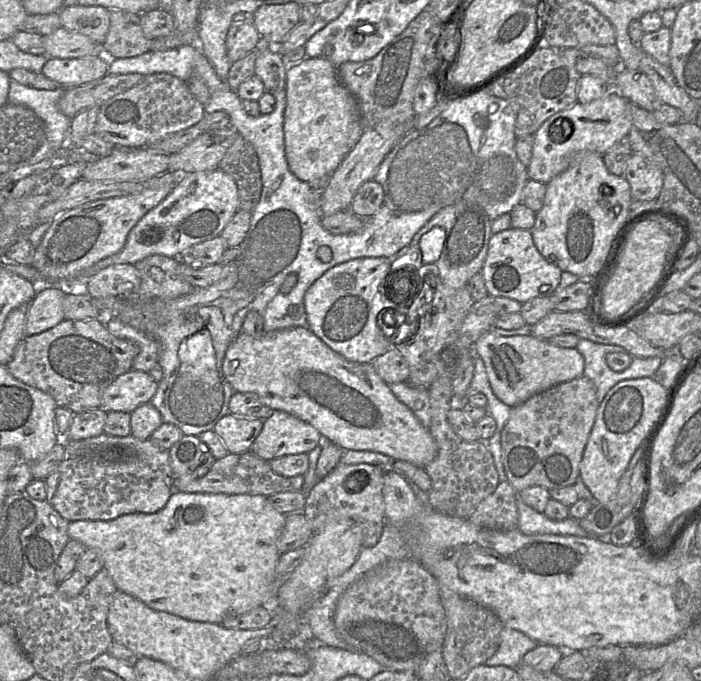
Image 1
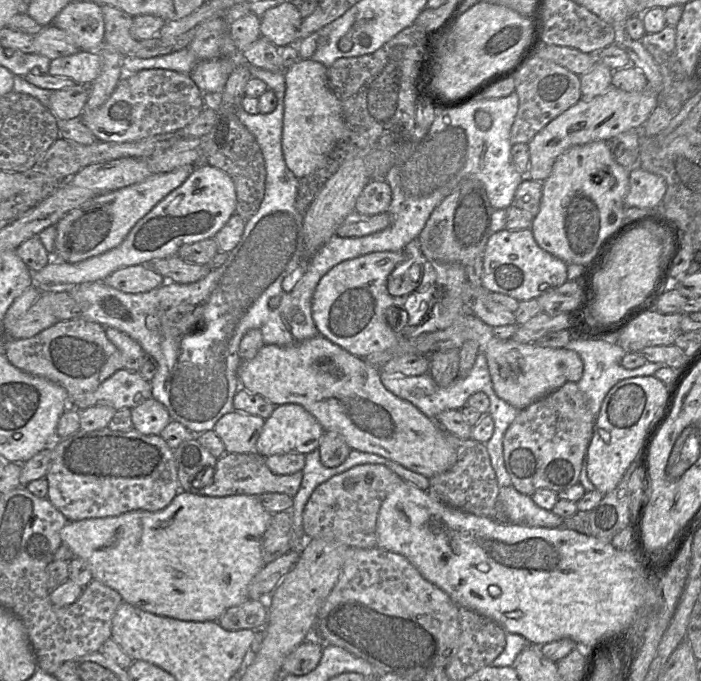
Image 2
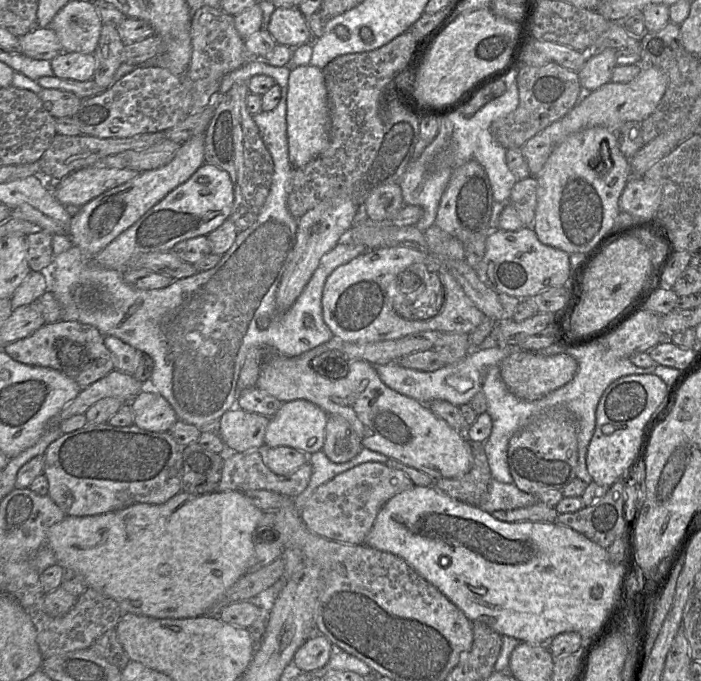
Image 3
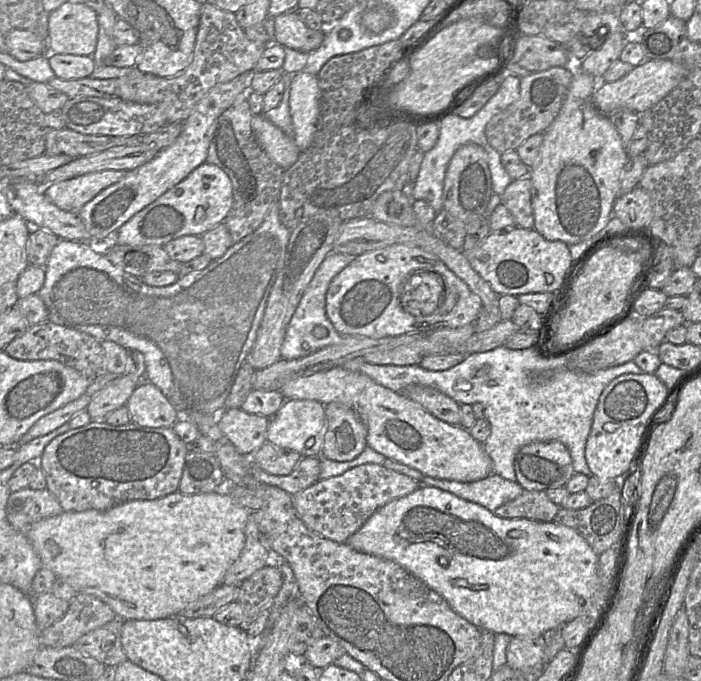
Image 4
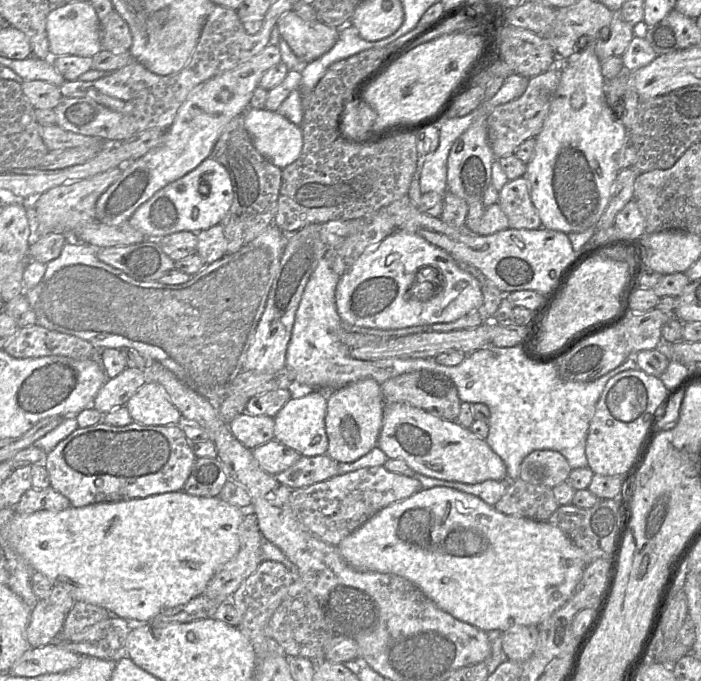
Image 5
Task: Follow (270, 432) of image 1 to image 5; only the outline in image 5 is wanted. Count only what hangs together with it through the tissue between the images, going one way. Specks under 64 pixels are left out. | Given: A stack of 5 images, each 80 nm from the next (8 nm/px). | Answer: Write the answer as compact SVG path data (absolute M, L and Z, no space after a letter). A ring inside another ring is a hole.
M300 390L292 396L274 417L274 439L294 449L301 456L326 455L328 438L325 430L327 392Z

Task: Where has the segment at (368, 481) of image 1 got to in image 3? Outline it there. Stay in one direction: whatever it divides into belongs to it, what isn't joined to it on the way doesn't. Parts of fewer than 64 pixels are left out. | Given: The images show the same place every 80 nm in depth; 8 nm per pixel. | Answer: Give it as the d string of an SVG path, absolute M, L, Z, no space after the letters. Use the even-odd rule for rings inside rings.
M364 462L317 487L300 510L300 517L311 532L321 537L342 544L363 545L382 506L393 496L413 486L415 484L411 479L400 470L389 468L385 463Z

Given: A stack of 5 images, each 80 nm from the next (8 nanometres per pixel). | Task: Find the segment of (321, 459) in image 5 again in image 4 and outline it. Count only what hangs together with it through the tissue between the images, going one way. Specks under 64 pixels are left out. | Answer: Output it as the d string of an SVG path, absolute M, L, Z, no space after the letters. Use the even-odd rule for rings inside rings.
M250 456L250 475L258 482L276 486L290 495L305 490L319 480L320 457L303 457L288 475L273 475L263 470Z

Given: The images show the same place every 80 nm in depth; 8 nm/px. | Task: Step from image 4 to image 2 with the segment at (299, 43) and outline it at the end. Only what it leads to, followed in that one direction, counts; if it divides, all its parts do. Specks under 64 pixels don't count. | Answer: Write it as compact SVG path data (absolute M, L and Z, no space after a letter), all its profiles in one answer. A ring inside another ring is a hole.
M284 1L268 9L260 18L261 37L278 48L296 45L300 40L301 17L298 3Z

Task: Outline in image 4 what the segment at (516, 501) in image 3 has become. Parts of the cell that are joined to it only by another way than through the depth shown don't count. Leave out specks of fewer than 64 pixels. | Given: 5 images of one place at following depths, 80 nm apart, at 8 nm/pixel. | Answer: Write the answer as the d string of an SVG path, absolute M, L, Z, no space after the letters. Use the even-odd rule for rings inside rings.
M497 474L474 482L458 482L425 476L421 486L436 487L463 500L479 504L491 512L519 497L524 489Z

